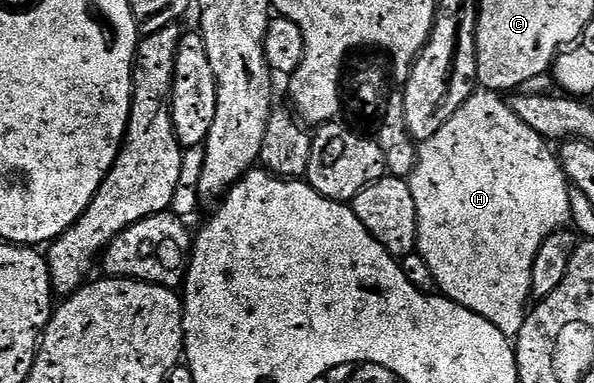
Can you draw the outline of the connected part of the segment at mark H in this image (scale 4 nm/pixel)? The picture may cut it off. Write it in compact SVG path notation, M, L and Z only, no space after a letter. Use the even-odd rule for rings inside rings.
M482 88L470 94L449 121L419 146L419 159L409 181L413 204L417 204L417 252L433 271L438 293L477 312L514 340L529 313L526 302L531 298L533 260L545 239L568 225L572 187L547 139L537 136L529 124L521 124L503 98L502 93Z

